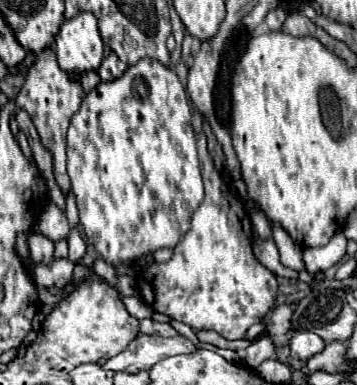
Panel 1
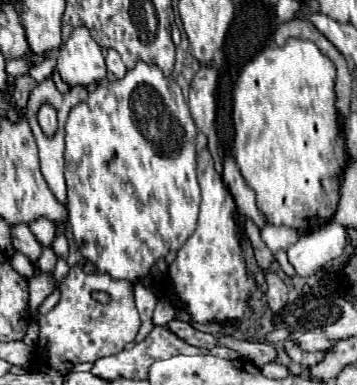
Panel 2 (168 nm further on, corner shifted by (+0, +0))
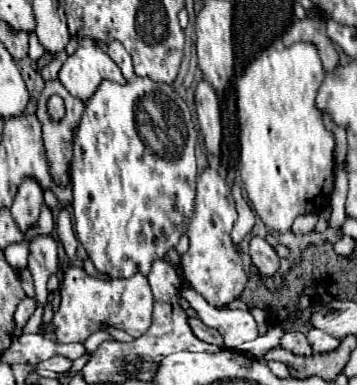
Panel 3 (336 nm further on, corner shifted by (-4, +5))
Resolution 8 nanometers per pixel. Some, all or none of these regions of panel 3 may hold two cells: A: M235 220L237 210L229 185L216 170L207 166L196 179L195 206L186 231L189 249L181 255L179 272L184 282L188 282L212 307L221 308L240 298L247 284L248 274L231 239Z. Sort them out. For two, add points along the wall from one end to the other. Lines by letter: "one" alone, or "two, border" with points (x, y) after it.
A: one

